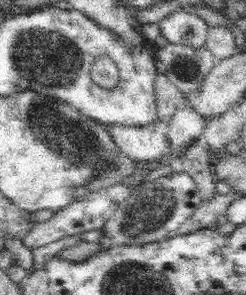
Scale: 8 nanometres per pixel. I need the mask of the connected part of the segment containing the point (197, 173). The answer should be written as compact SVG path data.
M204 139L194 141L179 163L179 167L196 182L203 203L208 203L208 200L213 200L218 194L211 164L210 149Z

